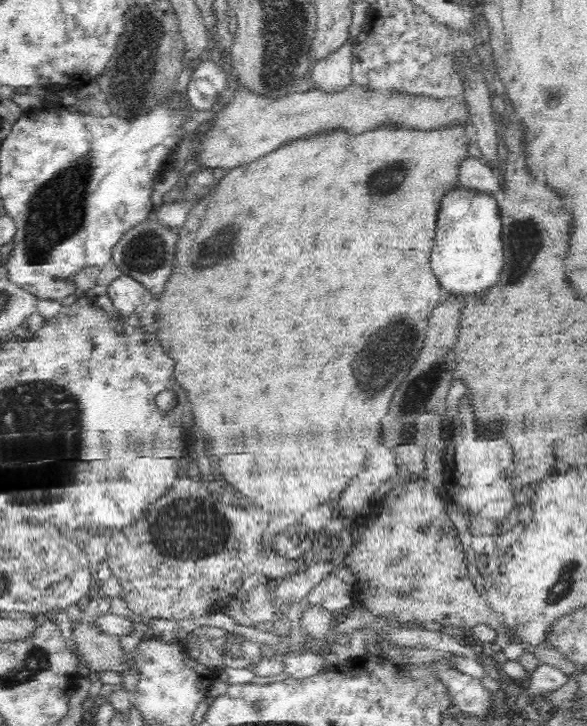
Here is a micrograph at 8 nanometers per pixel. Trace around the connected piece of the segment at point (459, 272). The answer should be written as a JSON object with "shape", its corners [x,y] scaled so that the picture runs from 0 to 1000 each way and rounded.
{"shape":[[[790,258],[767,263],[748,289],[736,372],[750,394],[773,409],[814,409],[848,391],[860,364],[852,271],[804,264]]]}

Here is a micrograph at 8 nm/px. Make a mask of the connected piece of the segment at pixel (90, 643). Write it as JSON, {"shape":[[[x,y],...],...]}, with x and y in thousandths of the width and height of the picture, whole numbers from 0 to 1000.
{"shape":[[[128,857],[123,865],[123,880],[131,890],[138,910],[150,915],[157,927],[201,926],[211,931],[225,923],[220,905],[208,894],[203,879],[170,871],[153,857]]]}

